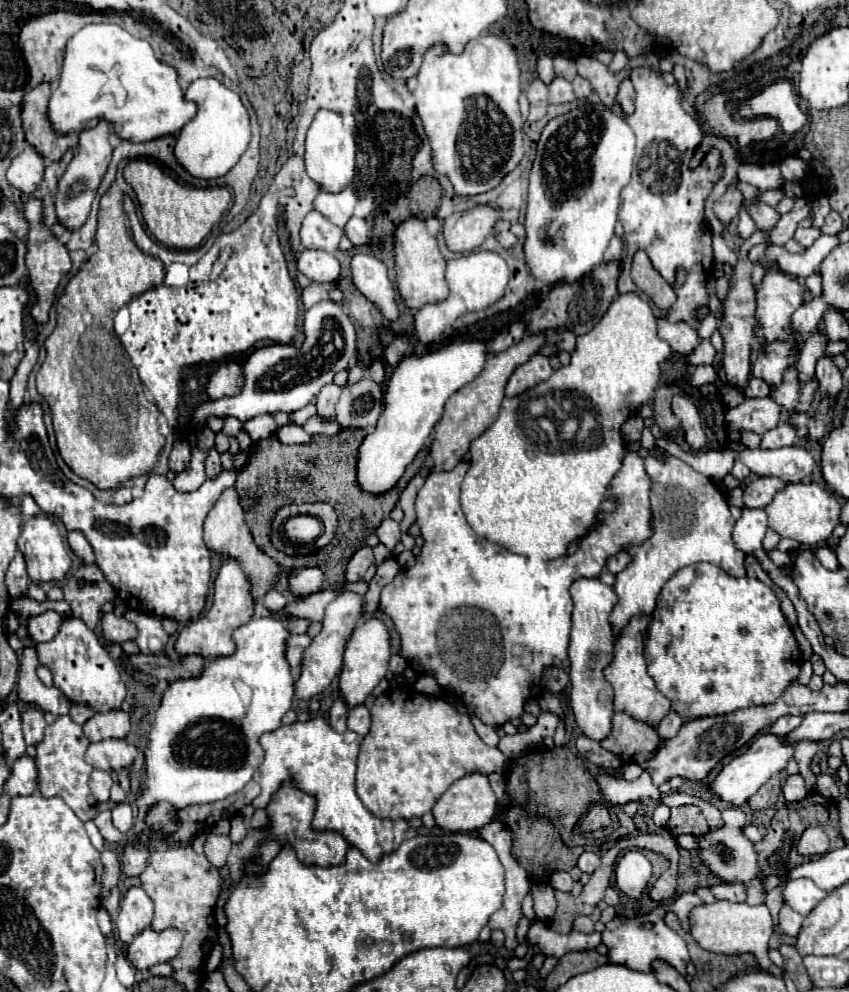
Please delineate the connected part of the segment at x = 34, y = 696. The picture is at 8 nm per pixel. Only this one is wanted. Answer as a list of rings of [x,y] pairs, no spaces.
[[[36,643],[24,647],[22,659],[20,659],[20,669],[18,669],[18,697],[26,705],[40,707],[40,711],[50,711],[54,715],[68,715],[70,711],[70,701],[60,693],[56,687],[46,687],[38,675],[36,659]]]

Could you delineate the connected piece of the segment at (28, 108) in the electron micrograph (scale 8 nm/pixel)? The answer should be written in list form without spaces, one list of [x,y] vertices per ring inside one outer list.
[[[42,83],[28,91],[22,99],[22,127],[26,143],[32,145],[42,157],[56,161],[64,155],[66,149],[78,143],[78,135],[58,135],[48,119],[46,119],[46,105],[50,99],[50,83]]]

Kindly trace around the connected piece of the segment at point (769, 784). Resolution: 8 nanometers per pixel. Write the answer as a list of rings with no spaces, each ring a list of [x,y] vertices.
[[[770,777],[750,799],[748,799],[748,807],[754,811],[762,811],[768,807],[774,807],[780,795],[780,779],[778,777]]]

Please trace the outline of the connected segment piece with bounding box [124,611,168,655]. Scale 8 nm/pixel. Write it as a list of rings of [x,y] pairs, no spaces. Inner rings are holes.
[[[126,611],[124,617],[126,617],[128,621],[132,621],[132,623],[136,623],[136,627],[138,627],[136,645],[140,647],[140,653],[144,653],[144,655],[154,653],[154,651],[150,649],[150,639],[152,639],[152,637],[160,639],[162,645],[168,643],[168,635],[166,635],[166,631],[162,629],[160,619],[156,619],[156,617],[152,617],[152,615],[138,613],[138,611]]]

